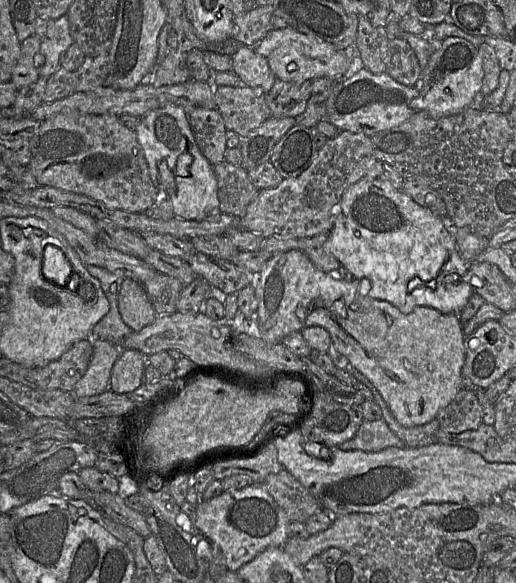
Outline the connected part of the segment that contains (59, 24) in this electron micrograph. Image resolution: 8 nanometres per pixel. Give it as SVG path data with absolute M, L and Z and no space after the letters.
M68 15L48 20L46 34L41 38L40 52L45 58L40 75L50 77L60 67L60 56L73 44Z

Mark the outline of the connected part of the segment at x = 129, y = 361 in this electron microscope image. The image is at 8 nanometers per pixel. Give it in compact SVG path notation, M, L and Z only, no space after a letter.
M121 349L110 377L109 389L115 393L128 394L143 383L147 356L137 349Z

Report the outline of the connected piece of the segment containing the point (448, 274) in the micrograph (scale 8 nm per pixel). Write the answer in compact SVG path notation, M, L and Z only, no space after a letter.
M364 178L349 186L342 195L340 201L340 214L333 228L327 234L326 250L334 255L340 262L341 266L348 270L358 282L361 282L361 279L368 280L369 290L367 295L371 298L384 300L391 303L402 313L410 313L416 307L427 306L444 313L458 313L459 315L459 312L467 305L469 298L474 293L472 287L467 282L461 280L461 278L467 273L471 262L465 260L460 255L457 250L455 239L445 228L443 220L434 215L428 208L417 204L402 189L394 188L387 181L377 178Z

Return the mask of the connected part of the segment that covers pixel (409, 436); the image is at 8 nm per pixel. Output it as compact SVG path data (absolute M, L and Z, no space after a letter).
M370 389L370 391L373 394L374 402L382 410L382 419L387 423L390 430L400 438L406 447L419 447L438 442L435 441L435 434L440 427L436 418L420 426L404 427L396 421L394 415L378 390Z

